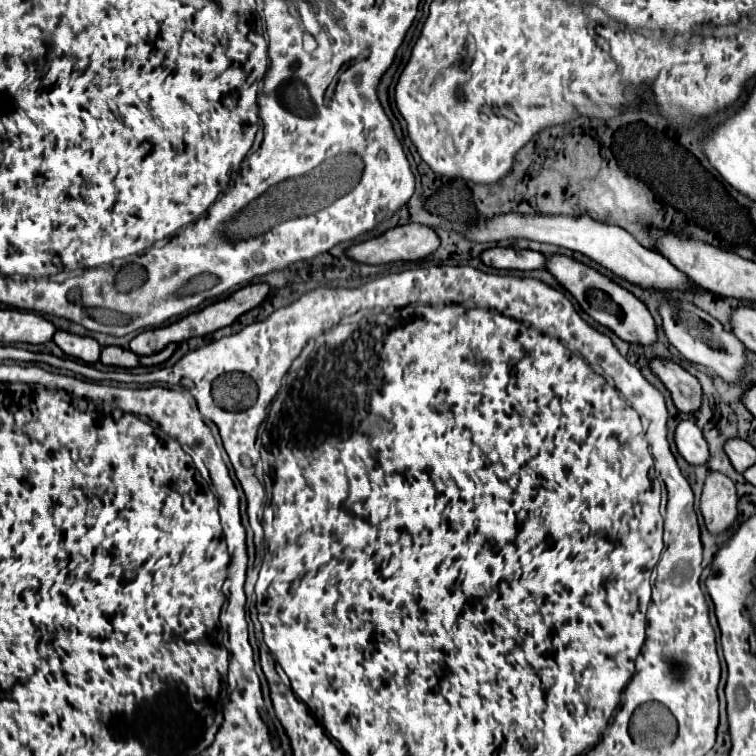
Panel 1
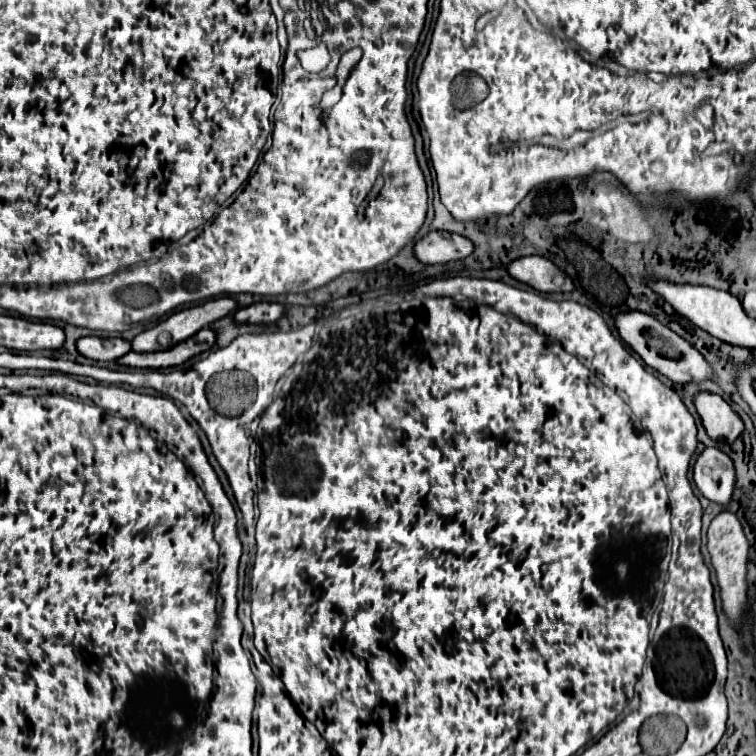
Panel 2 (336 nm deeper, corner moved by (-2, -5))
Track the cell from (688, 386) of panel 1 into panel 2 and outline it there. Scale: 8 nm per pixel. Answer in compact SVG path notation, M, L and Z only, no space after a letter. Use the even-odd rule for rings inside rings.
M701 391L693 397L697 413L703 421L707 435L715 441L735 441L743 431L741 417L729 407L723 397Z

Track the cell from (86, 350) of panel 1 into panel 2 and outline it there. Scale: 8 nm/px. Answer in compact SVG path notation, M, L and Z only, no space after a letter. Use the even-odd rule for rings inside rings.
M81 337L77 341L77 351L93 361L115 361L131 351L131 343L123 339L101 339L101 337Z

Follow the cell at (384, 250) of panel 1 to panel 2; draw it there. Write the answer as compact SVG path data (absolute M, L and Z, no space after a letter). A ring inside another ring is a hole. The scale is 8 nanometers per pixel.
M431 231L423 239L419 239L413 247L415 257L425 265L465 259L467 255L471 255L471 251L473 243L469 239L449 231Z

